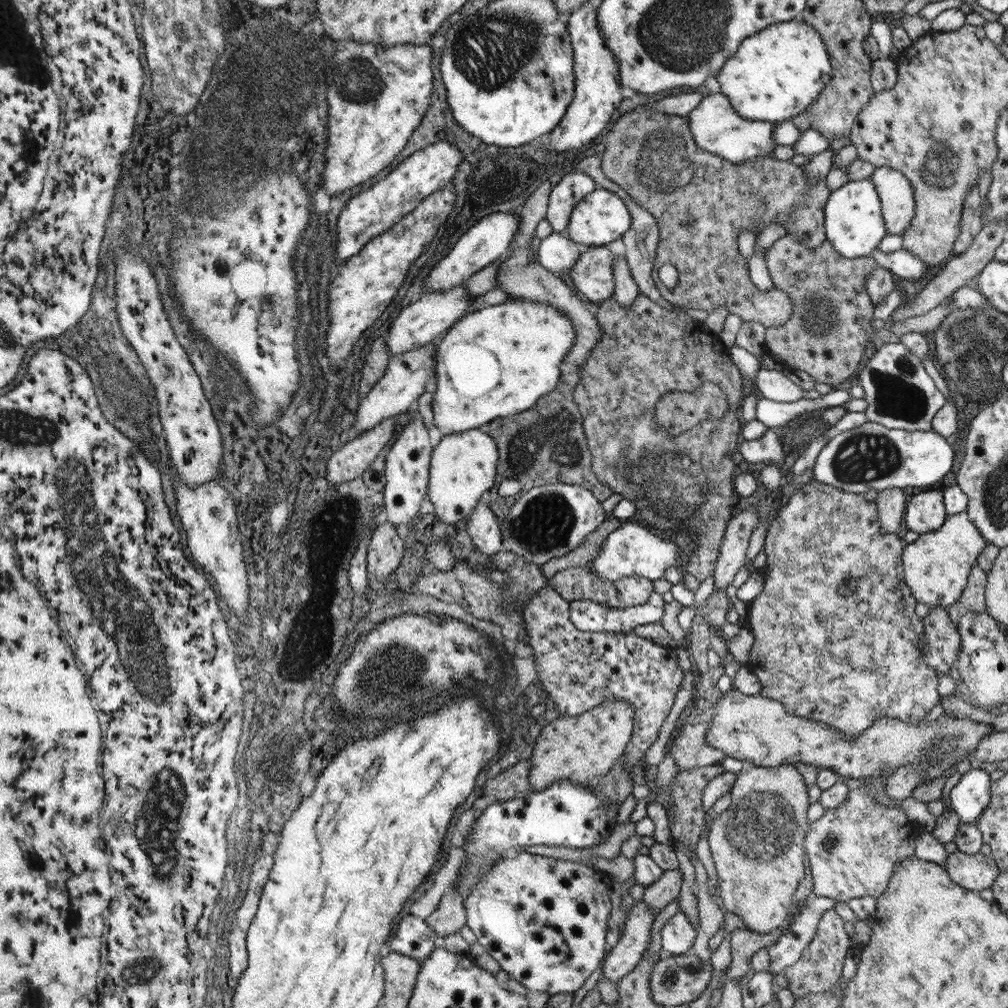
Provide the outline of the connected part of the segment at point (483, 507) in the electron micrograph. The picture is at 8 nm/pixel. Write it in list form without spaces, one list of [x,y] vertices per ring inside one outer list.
[[[477,504],[473,512],[467,516],[467,532],[473,544],[487,556],[495,556],[501,550],[501,536],[499,536],[499,524],[495,516],[491,514],[491,508],[487,504]]]

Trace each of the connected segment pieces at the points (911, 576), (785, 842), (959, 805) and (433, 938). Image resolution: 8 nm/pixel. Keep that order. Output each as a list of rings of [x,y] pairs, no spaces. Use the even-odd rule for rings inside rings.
[[[967,512],[947,516],[943,526],[931,534],[919,536],[913,544],[903,548],[903,574],[905,584],[913,592],[913,598],[927,608],[949,608],[959,598],[967,586],[969,570],[977,564],[977,556],[985,550],[987,542],[979,536],[979,530],[969,522]]]
[[[749,762],[737,774],[729,808],[709,828],[707,842],[719,882],[723,916],[737,916],[749,932],[769,934],[787,918],[793,892],[803,878],[803,858],[799,856],[807,830],[805,810],[805,780],[795,766],[759,768]]]
[[[971,768],[969,772],[965,772],[961,776],[961,780],[957,782],[957,786],[951,788],[949,792],[949,802],[951,808],[955,810],[955,814],[959,816],[961,824],[965,822],[975,822],[979,818],[979,814],[989,806],[991,800],[991,780],[989,774],[979,770],[979,768]]]
[[[405,916],[399,920],[393,940],[389,940],[389,952],[403,954],[415,960],[427,960],[437,948],[437,934],[429,928],[425,920]]]

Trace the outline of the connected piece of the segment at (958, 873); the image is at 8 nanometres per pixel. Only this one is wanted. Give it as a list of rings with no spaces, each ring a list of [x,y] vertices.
[[[981,850],[977,854],[949,854],[945,862],[945,872],[951,882],[959,884],[959,888],[965,888],[969,892],[991,890],[991,886],[1001,874],[999,868],[995,866],[993,856],[987,850]]]

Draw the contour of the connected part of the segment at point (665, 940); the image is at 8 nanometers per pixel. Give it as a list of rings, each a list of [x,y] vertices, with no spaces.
[[[679,910],[663,924],[659,936],[661,936],[661,952],[665,956],[681,956],[691,952],[697,940],[697,930],[695,924],[687,920],[685,912]]]

